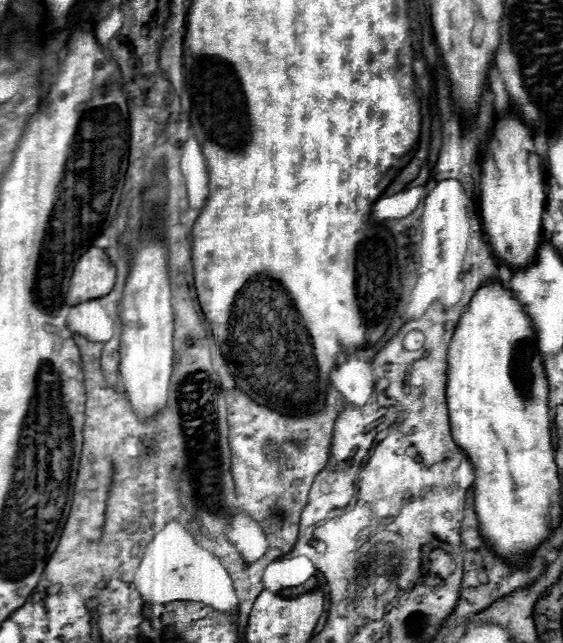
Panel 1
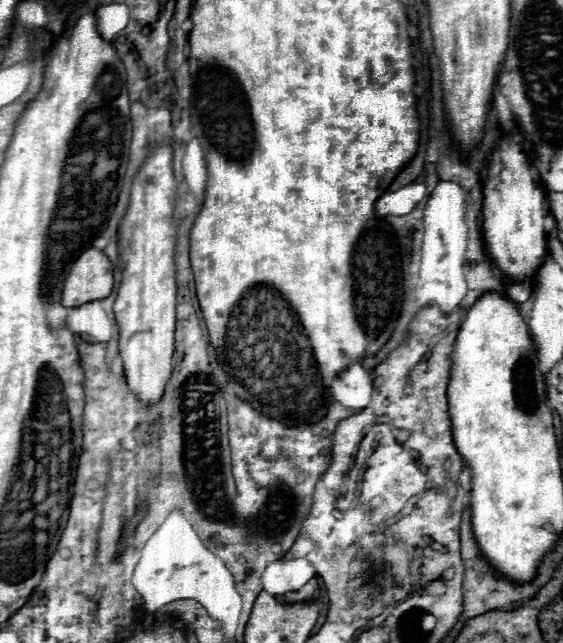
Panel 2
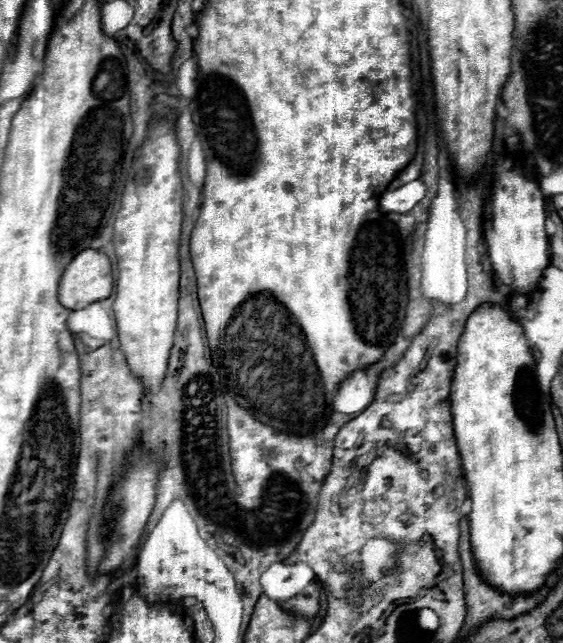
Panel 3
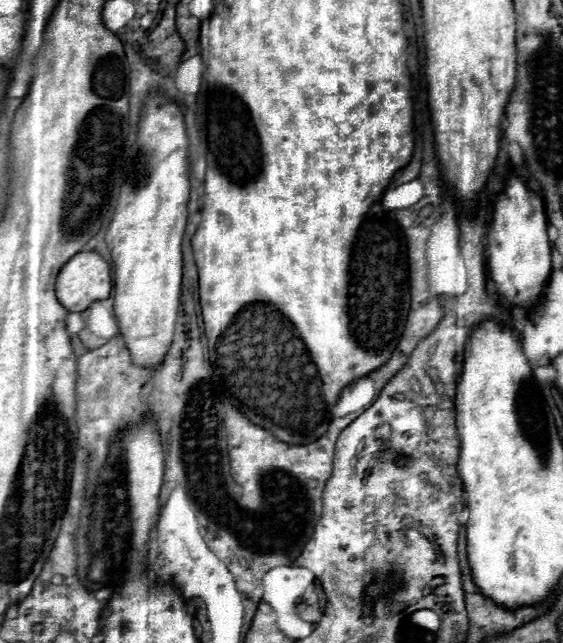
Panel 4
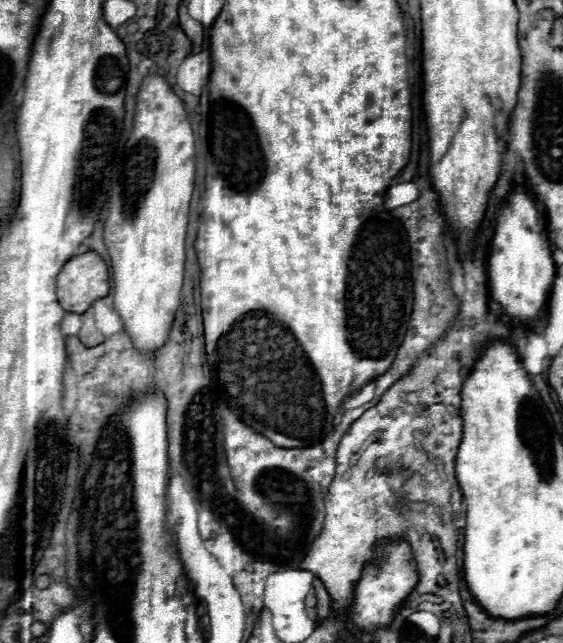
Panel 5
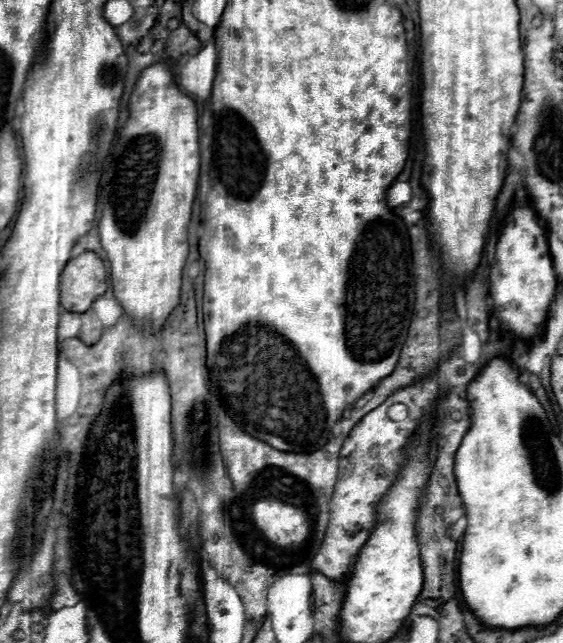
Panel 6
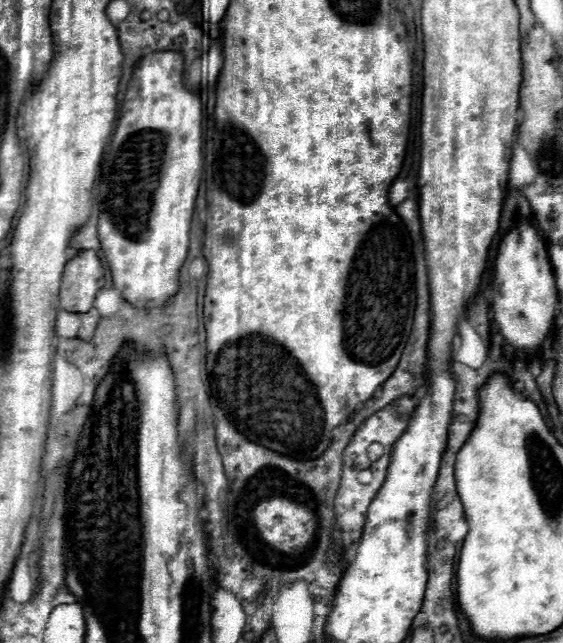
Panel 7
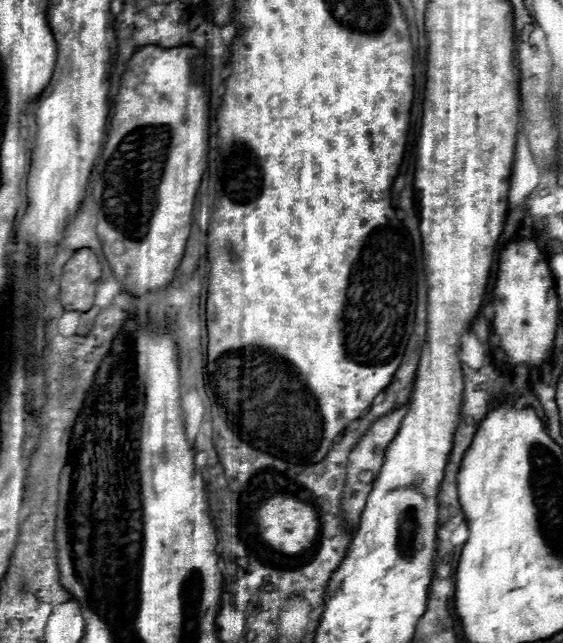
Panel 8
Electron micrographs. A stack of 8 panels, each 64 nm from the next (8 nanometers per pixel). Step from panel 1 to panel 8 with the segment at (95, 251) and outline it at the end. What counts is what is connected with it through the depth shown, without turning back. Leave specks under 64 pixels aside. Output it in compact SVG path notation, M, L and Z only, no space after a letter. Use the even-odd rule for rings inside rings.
M80 248L64 264L60 276L60 304L64 310L86 312L94 306L102 266L90 248Z

